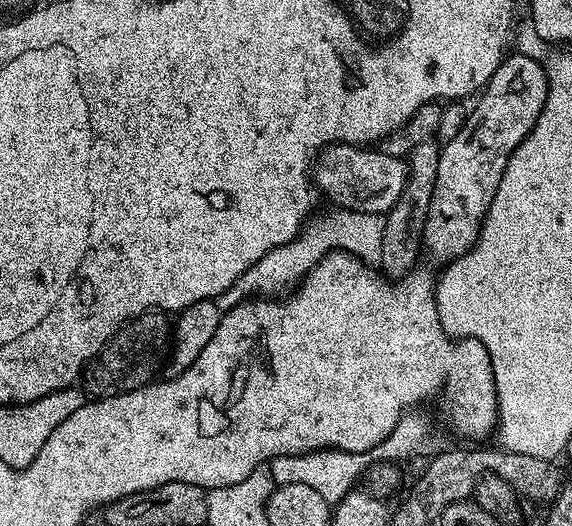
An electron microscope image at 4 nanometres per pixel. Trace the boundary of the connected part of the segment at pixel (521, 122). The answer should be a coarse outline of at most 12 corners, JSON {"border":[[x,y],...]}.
{"border":[[507,54],[440,147],[424,247],[476,242],[507,159],[546,100]]}

